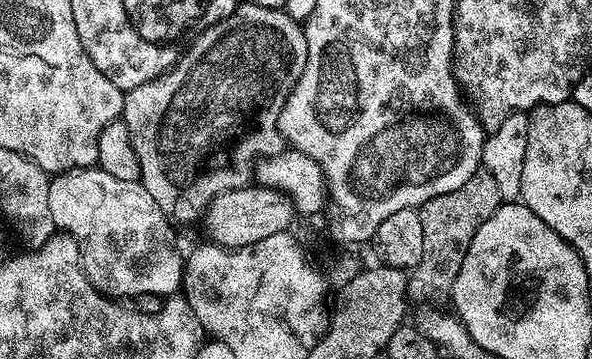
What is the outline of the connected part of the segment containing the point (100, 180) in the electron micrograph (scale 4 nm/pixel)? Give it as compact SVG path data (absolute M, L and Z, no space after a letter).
M98 167L89 169L70 169L64 173L56 173L51 177L51 186L49 187L49 211L53 214L53 223L56 230L65 232L71 236L77 243L79 248L79 260L83 266L83 274L89 279L89 283L98 293L102 293L108 297L116 299L131 299L127 297L159 297L158 299L166 299L180 292L183 283L183 271L185 268L185 257L175 246L175 233L172 222L161 211L161 207L157 207L157 202L153 200L153 195L149 195L149 191L145 191L143 182L126 181L125 179L116 179L114 175L109 175L105 170Z

